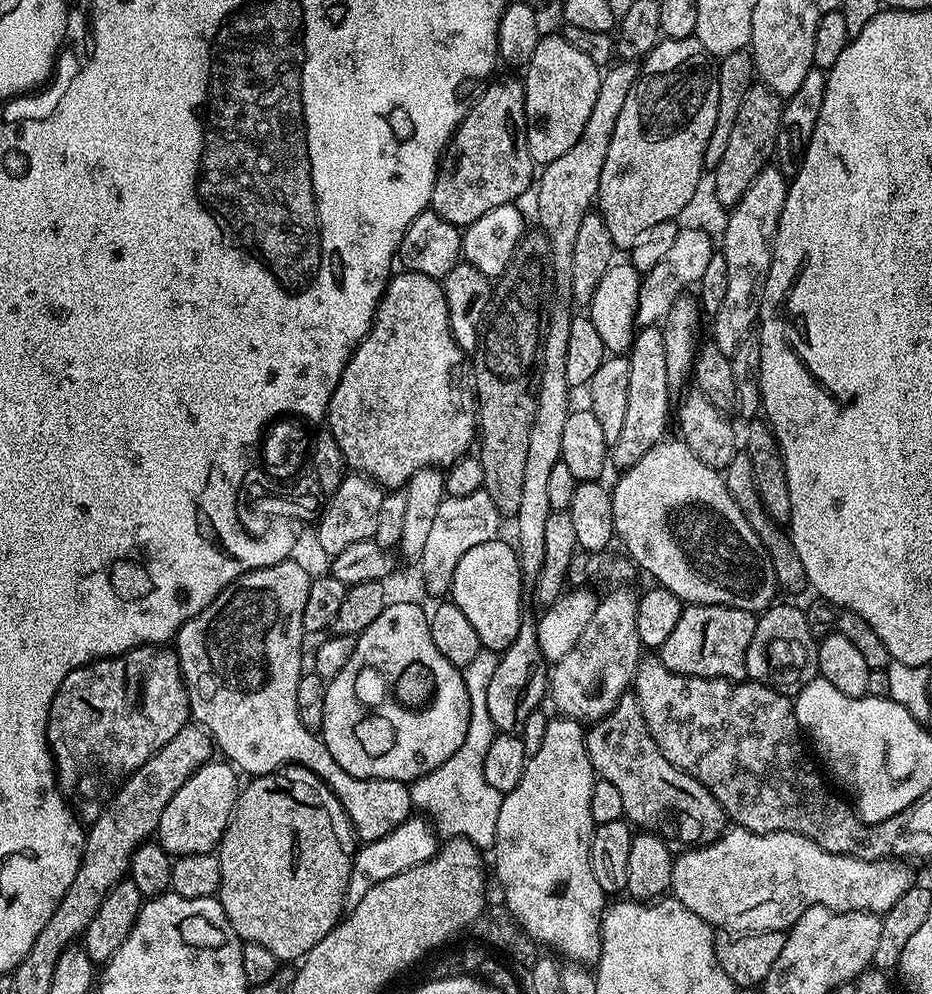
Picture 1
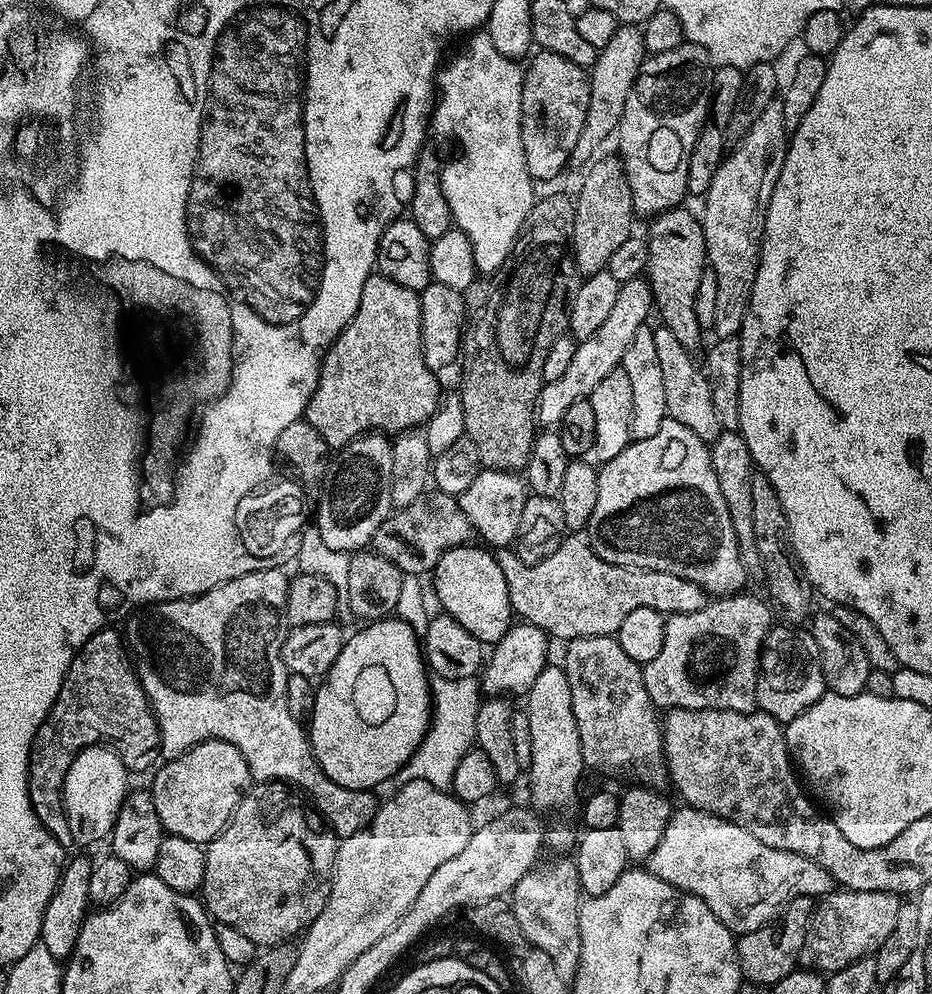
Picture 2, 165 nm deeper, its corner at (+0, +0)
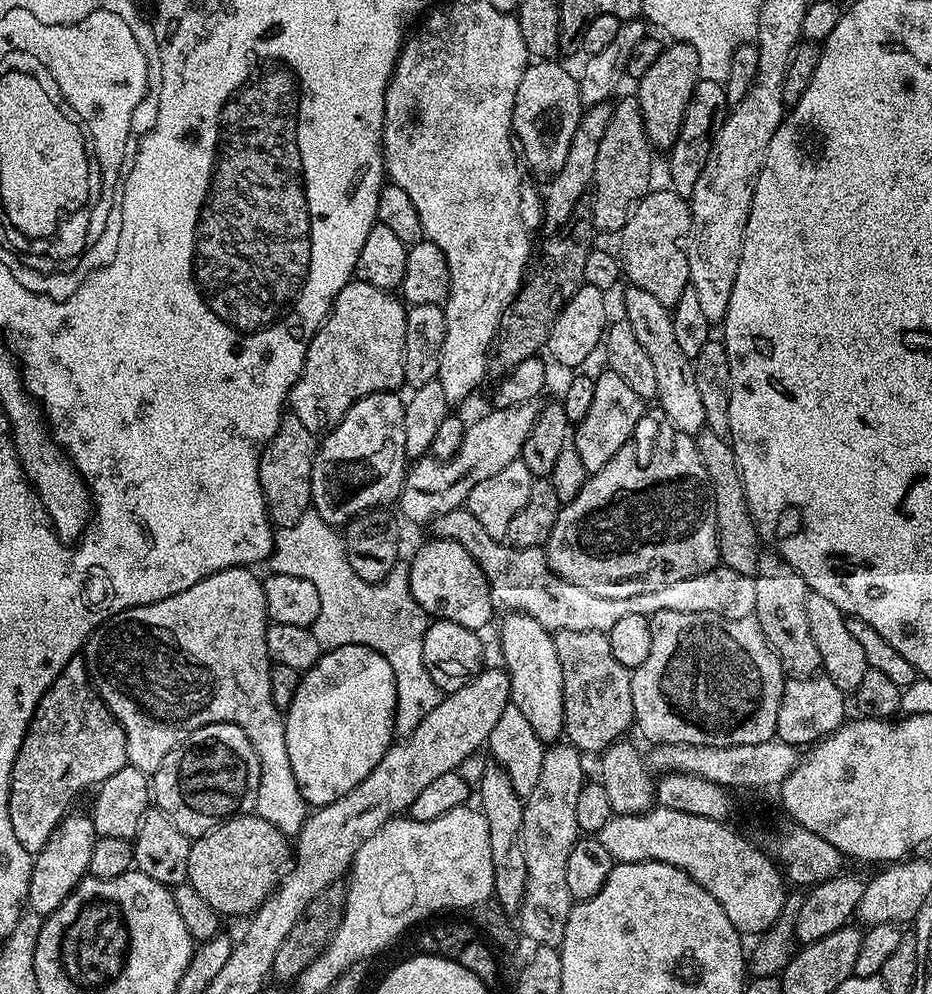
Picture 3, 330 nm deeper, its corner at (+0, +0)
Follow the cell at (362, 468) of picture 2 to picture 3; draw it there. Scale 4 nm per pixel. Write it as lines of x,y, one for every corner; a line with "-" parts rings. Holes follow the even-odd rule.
375,392
364,396
350,406
337,427
319,441
312,467
311,507
326,523
347,526
365,512
375,512
388,506
384,504
395,505
399,501
406,475
406,418
405,401
398,397
396,392

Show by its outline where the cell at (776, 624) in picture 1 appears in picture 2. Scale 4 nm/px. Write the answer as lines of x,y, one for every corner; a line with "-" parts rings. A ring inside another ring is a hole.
776,626
764,639
764,649
760,652
760,677
756,687
756,707
759,711
770,714
783,726
789,724
802,710
814,706
814,702
821,700
826,695
824,675
820,669
820,655
818,646
814,642
811,631
800,626

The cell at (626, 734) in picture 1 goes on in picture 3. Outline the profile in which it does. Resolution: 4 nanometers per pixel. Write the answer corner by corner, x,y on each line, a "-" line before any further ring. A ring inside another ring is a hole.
562,630
555,633
558,662
562,662
562,678
564,679
564,736
567,743
573,744
582,754
588,752
603,753
605,748
617,743
620,736
629,727
633,727
636,719
634,712
634,694
632,693
632,674
630,669
622,666
618,658
614,658
614,650
610,650
610,642
603,632
575,632

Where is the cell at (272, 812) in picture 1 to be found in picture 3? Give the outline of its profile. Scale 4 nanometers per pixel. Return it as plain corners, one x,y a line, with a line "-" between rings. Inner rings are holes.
241,814
225,820
205,836
197,836
192,840
187,883
192,884
194,890
198,890
198,894
202,894
204,901
210,902
210,906
221,917
248,918
272,895
281,879
282,869
289,860
289,837
283,836
261,816

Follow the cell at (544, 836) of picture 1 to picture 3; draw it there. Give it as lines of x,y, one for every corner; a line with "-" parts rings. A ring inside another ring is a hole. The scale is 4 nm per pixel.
508,612
505,617
505,620
500,624
500,652
504,655
504,661
502,661
502,664
507,671
512,686
512,698
510,703
514,706
518,706
518,710
522,710
522,715
530,721
530,726
534,726
534,734
538,734
538,738
544,741
545,745
552,745
557,743
557,741
564,736
564,679
562,678
562,662
558,662
556,641
553,633
547,632
542,626
538,626
538,622
534,622
534,618
524,616
520,612

